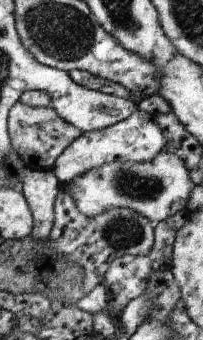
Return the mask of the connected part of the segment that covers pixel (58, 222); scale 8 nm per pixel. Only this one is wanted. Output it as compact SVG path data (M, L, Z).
M60 184L54 204L54 223L49 239L54 244L56 254L78 264L85 272L82 288L91 295L97 285L103 283L102 276L109 271L109 265L122 256L146 256L153 251L156 243L156 225L136 210L130 208L110 208L99 216L84 216L76 209L74 198L63 184Z

